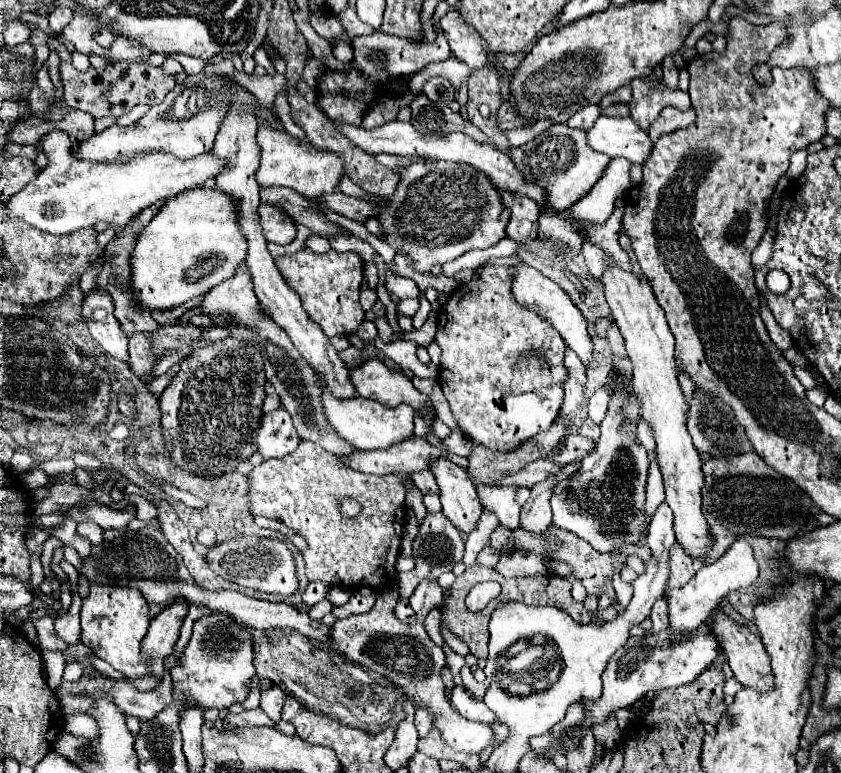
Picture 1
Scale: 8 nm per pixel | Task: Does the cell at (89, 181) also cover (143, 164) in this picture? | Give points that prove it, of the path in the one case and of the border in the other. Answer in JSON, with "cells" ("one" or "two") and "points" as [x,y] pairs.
{"cells":"one","points":[[117,180]]}

